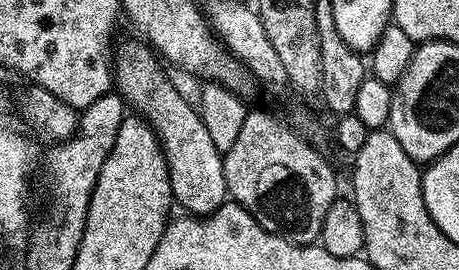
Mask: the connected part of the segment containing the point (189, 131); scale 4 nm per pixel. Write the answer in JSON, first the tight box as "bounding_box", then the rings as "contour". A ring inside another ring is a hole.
{"bounding_box":[113,43,229,216],"contour":[[[148,43],[125,44],[115,52],[115,67],[113,69],[113,82],[116,91],[121,93],[126,105],[142,120],[147,121],[157,135],[165,161],[169,167],[169,181],[176,207],[184,210],[190,216],[212,216],[219,206],[227,202],[229,187],[225,181],[225,162],[223,153],[217,149],[207,126],[203,126],[203,118],[196,107],[193,108],[185,101],[185,96],[169,81],[167,73],[161,69],[162,61]]]}

